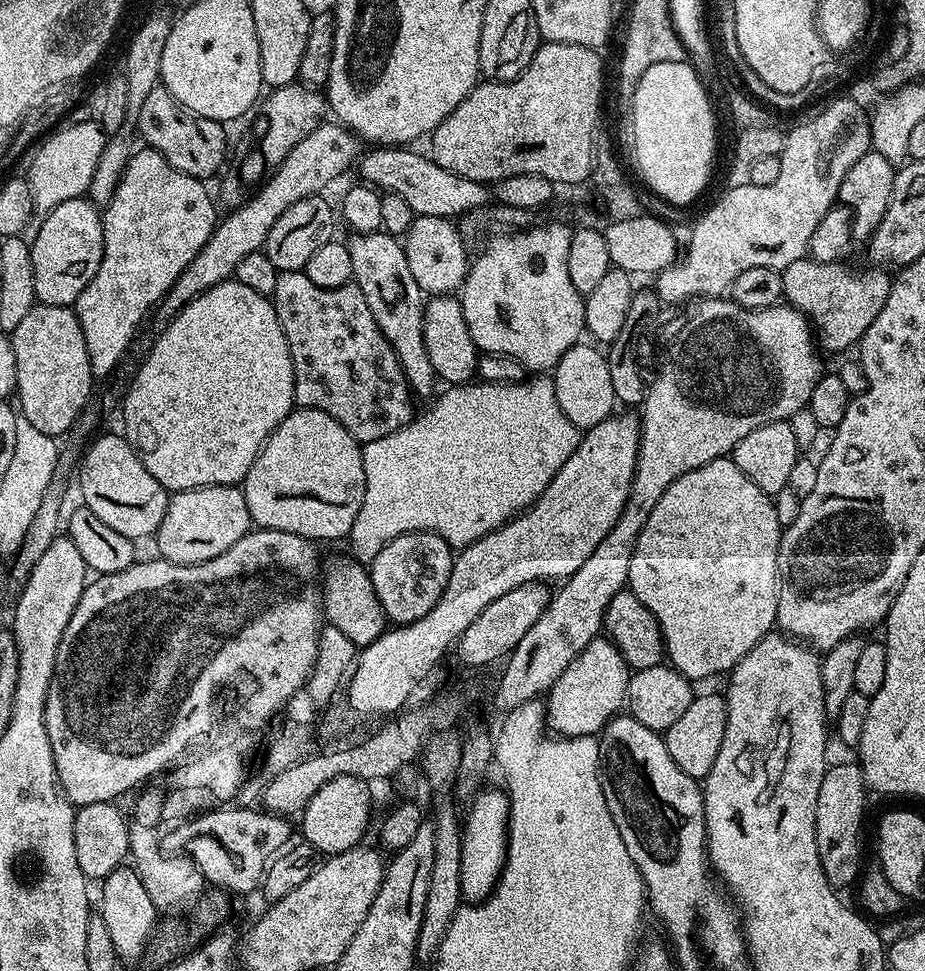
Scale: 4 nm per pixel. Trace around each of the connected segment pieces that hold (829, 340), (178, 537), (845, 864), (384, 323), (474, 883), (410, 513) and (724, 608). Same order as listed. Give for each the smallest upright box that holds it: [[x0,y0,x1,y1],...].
[[782,258,893,353],[154,484,252,564],[816,763,866,890],[347,230,438,397],[460,787,508,902],[350,374,581,566],[627,458,782,682]]

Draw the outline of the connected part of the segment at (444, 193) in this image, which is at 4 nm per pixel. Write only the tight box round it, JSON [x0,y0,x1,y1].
[358,146,489,218]

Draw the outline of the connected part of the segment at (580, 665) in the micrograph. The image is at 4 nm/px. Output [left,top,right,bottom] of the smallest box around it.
[546,638,630,738]

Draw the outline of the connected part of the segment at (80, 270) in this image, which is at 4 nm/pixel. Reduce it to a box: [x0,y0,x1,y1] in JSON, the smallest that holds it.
[30,198,104,308]

